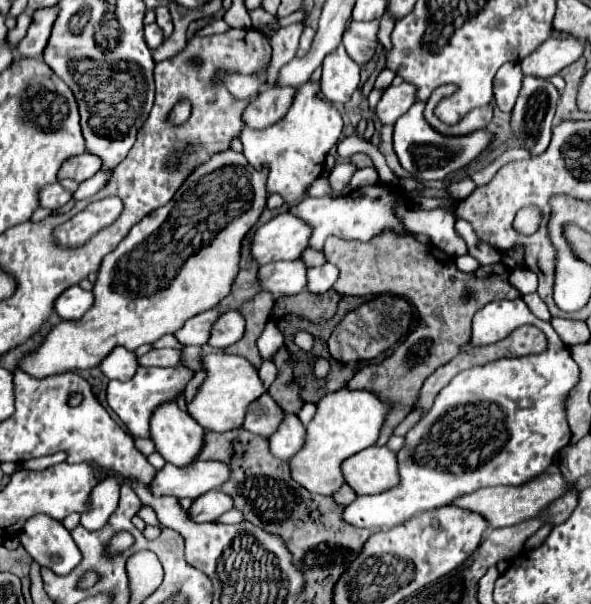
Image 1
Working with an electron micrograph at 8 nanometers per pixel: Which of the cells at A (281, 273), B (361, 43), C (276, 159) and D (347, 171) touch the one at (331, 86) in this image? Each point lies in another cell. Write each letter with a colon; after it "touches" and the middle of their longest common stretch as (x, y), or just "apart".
A: apart
B: touches (349, 55)
C: touches (325, 98)
D: apart

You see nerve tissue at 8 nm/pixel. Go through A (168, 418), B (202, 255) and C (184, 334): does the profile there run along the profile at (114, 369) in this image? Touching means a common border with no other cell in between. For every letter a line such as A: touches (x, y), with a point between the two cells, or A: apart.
A: apart
B: touches (116, 347)
C: apart

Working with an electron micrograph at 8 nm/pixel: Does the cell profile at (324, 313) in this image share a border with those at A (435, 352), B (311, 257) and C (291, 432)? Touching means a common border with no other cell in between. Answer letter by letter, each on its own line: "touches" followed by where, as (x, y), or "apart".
A: touches (339, 292)
B: apart
C: apart

